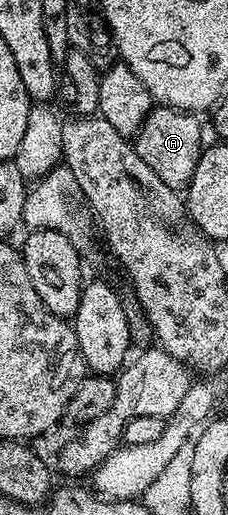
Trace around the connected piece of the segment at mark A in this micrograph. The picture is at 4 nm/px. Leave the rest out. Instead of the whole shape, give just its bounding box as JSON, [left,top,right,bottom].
[135,105,203,192]

